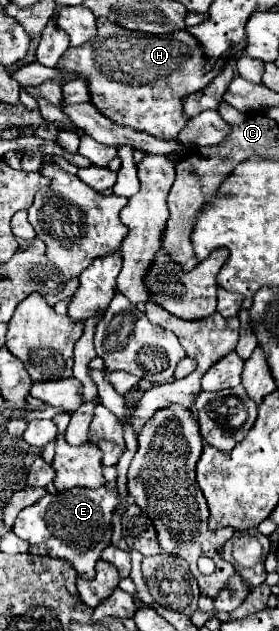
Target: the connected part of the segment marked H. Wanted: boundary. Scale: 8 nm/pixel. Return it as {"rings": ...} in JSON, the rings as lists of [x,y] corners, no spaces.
{"rings":[[[97,17],[97,37],[89,41],[89,45],[81,47],[69,47],[59,61],[55,69],[65,71],[69,75],[79,75],[87,81],[91,103],[99,113],[109,117],[113,123],[121,127],[131,127],[135,131],[145,131],[157,139],[177,139],[179,131],[183,129],[188,117],[183,114],[183,97],[189,93],[195,93],[209,85],[213,77],[221,71],[225,61],[219,59],[213,71],[205,73],[205,57],[201,51],[201,45],[195,37],[191,37],[187,31],[177,31],[171,35],[145,35],[141,31],[129,31],[107,17]]]}

